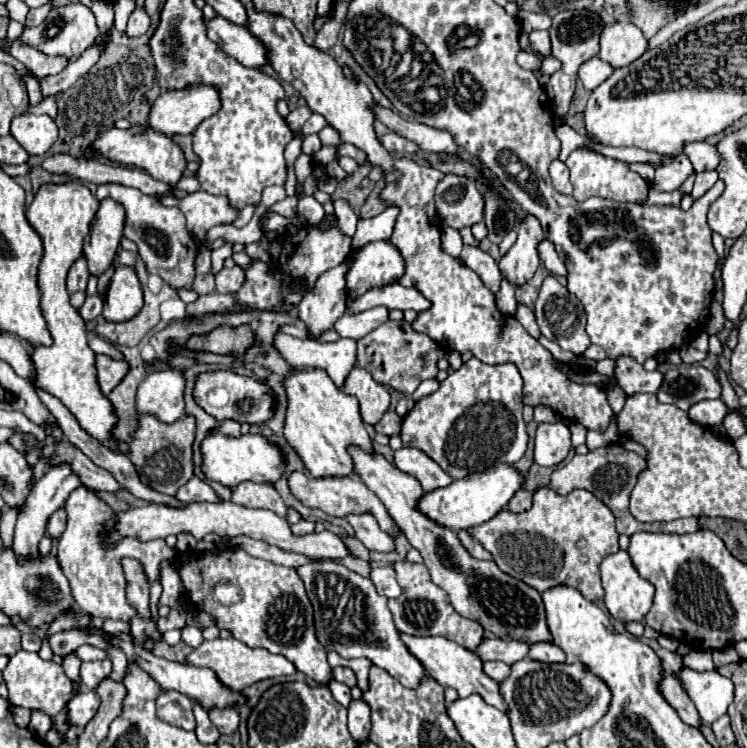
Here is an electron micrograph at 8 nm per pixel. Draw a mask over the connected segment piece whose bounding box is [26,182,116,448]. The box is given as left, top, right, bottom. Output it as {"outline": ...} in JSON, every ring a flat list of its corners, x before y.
{"outline":[[62,182,62,184,42,184,26,210,28,222,40,234,44,242,44,258,40,262,38,286,42,290,42,314,46,318,48,330,54,338,54,344,32,350,32,360,36,366,36,384,54,394,64,402,64,406,76,416,78,424,96,440,108,448,116,448,110,438,110,430,116,424,110,400,100,392,96,382,94,352,88,346,86,324,80,318,78,310,68,302,66,274,76,258,82,256,82,240,90,230,92,218,98,210,96,196,82,182]]}

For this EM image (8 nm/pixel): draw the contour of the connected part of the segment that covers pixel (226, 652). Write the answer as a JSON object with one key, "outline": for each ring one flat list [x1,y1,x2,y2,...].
{"outline":[[228,638,228,640,212,640,212,642,202,642,198,648,194,648,188,656,186,656,186,664,194,664,194,666,202,666,202,668,210,668,216,672,218,680,222,680,222,684,226,684,226,688,234,688,234,692,242,692,244,688,248,688,250,684,264,680,264,678,272,678,272,676,282,676,282,674,294,674,296,668,292,662,288,662,284,656,272,654,264,648,248,648,244,642,236,640,236,638]]}

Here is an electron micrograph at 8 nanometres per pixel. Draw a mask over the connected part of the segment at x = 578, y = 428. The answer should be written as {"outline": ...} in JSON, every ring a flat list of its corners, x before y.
{"outline":[[572,422,572,424,570,424,570,432,572,432,572,444,574,444,574,446,584,444,584,440,586,440,586,432,588,432,588,430,586,430,582,424]]}

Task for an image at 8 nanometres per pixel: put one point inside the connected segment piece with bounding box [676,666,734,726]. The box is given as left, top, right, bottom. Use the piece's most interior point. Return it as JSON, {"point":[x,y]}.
{"point":[712,693]}

